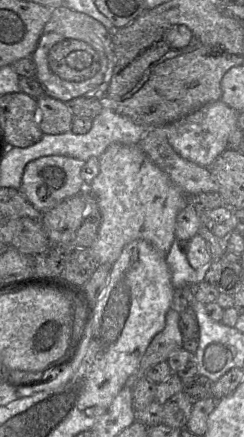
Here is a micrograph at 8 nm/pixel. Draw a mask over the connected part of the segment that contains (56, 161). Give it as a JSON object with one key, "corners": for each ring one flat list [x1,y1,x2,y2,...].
{"corners":[[44,156,29,162,23,172,20,192,39,212,52,209,85,189,81,169,85,161,64,156]]}

